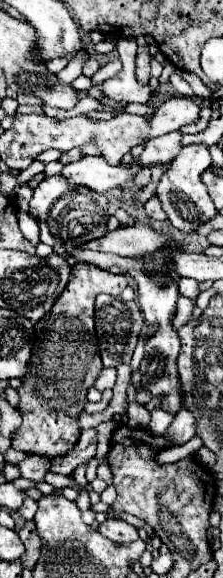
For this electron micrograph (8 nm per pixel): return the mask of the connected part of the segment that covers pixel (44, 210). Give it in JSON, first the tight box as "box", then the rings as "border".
{"box":[29,177,109,247],"border":[[[45,177],[31,201],[29,201],[29,215],[39,223],[41,229],[41,243],[45,245],[67,245],[67,247],[79,247],[87,241],[93,241],[101,235],[105,235],[105,225],[109,219],[109,211],[107,211],[107,197],[99,195],[97,191],[93,193],[87,187],[73,187],[67,181],[63,181],[63,177]]]}

